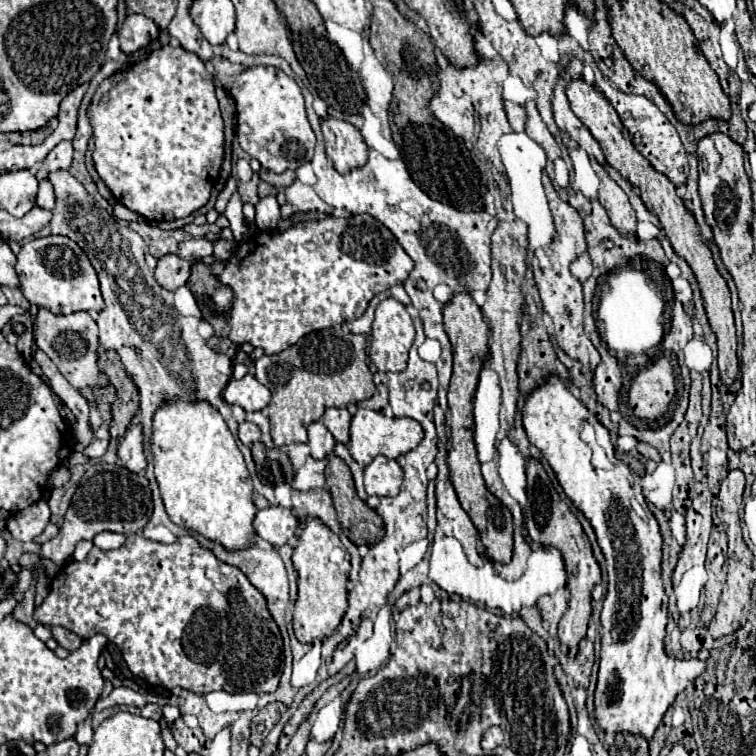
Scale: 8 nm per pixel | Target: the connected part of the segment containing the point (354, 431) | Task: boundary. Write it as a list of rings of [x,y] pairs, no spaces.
[[[358,408],[358,412],[352,418],[352,428],[350,428],[350,454],[358,464],[366,466],[378,454],[382,454],[386,458],[402,456],[402,454],[414,450],[422,438],[424,438],[424,430],[412,418],[386,418],[380,412]]]

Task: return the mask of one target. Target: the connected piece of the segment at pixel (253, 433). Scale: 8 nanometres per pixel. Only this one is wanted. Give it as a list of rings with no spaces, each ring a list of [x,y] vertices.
[[[242,422],[238,430],[238,438],[242,440],[242,444],[252,446],[254,442],[260,442],[260,428],[252,422]]]

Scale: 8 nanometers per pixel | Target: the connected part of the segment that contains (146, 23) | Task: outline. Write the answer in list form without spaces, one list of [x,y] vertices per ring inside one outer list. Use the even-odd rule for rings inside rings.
[[[128,14],[122,28],[118,30],[120,48],[124,54],[132,54],[154,42],[158,34],[160,34],[158,26],[144,14]]]

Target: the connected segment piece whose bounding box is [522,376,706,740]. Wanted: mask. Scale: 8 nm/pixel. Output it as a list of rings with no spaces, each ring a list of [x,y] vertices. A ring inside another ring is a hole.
[[[550,376],[540,388],[530,392],[522,420],[528,440],[544,454],[564,494],[592,524],[598,546],[606,558],[608,594],[600,616],[602,652],[596,720],[604,732],[630,732],[650,740],[674,698],[704,672],[706,664],[700,660],[674,660],[664,652],[668,598],[660,580],[662,536],[642,496],[640,476],[614,456],[612,446],[604,448],[610,468],[592,466],[590,448],[582,442],[580,432],[584,422],[594,426],[596,418],[572,396],[558,376]],[[632,502],[642,506],[644,516],[634,510]]]

